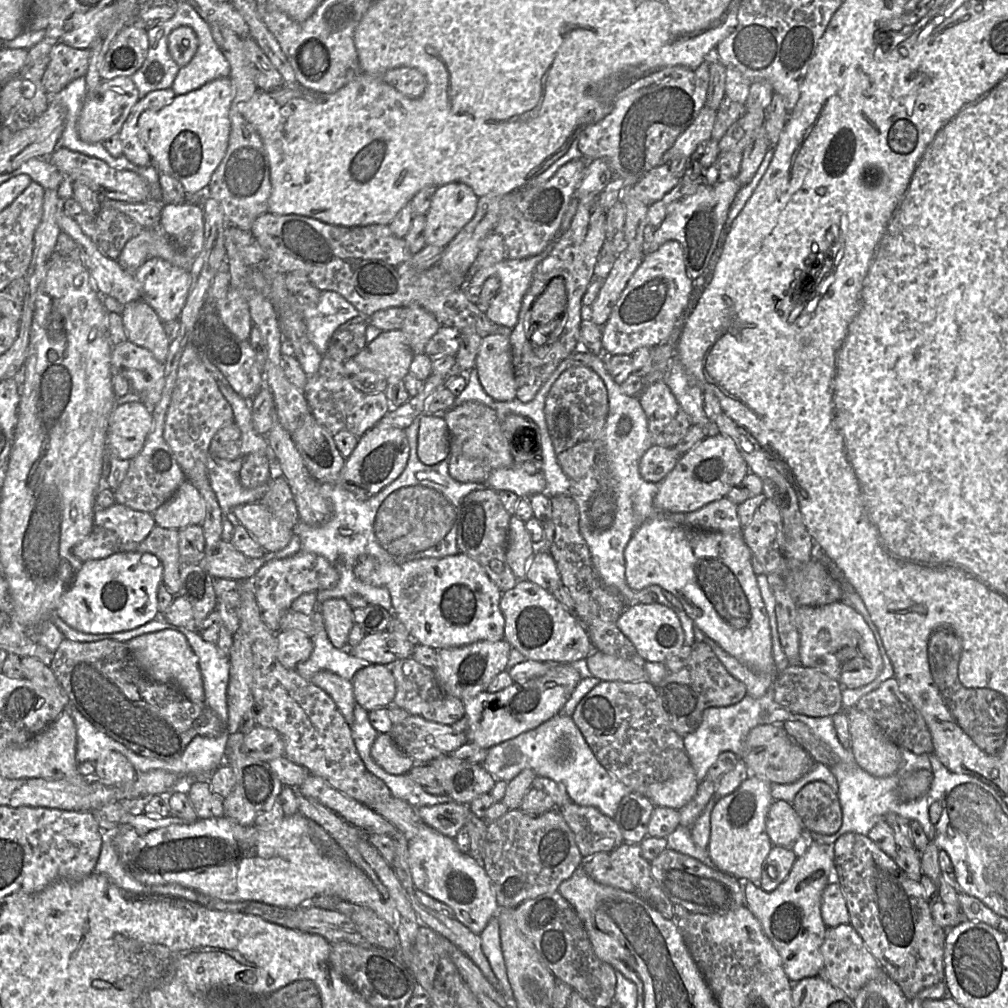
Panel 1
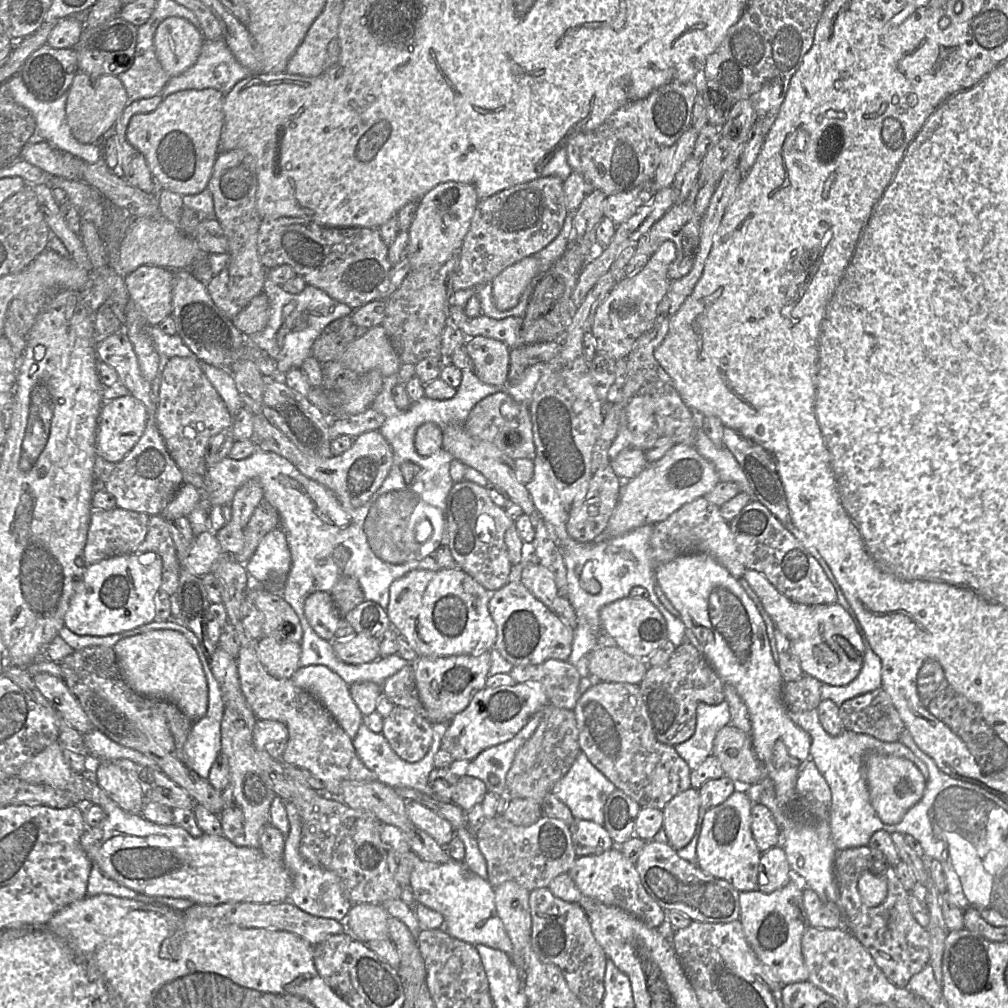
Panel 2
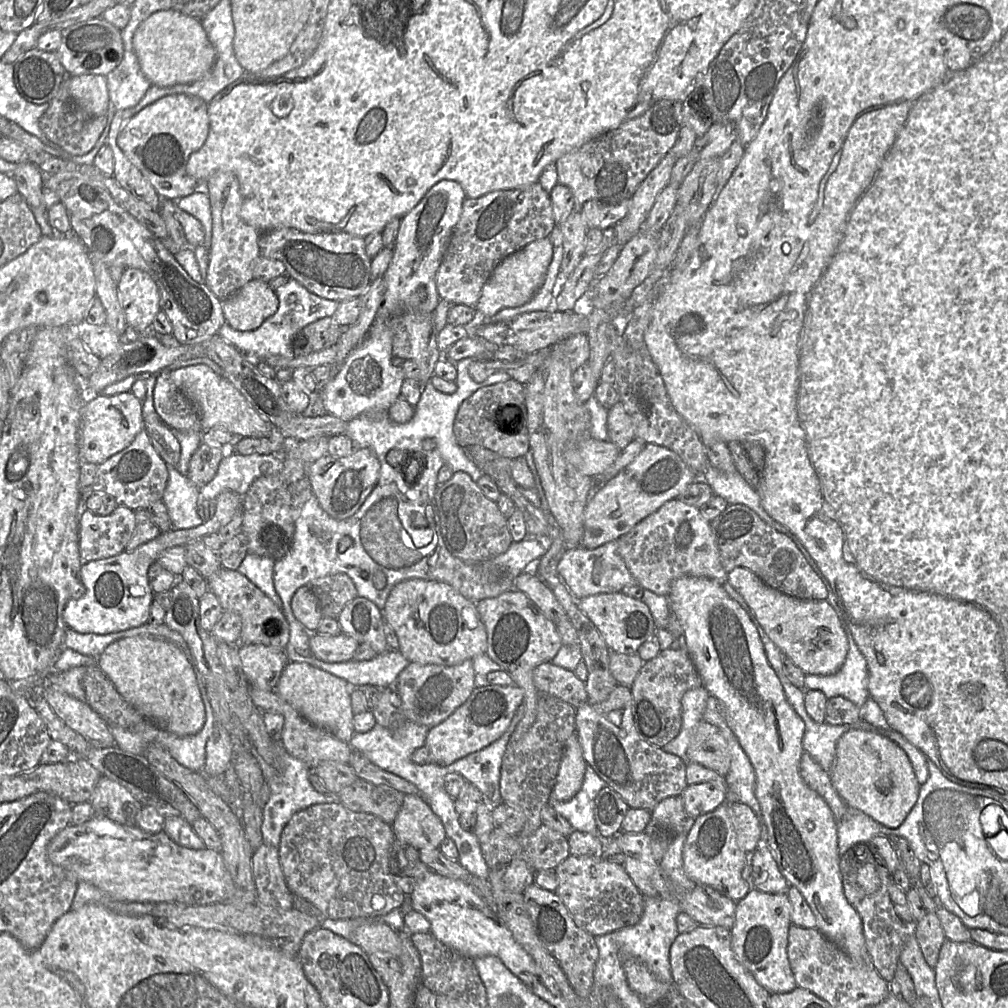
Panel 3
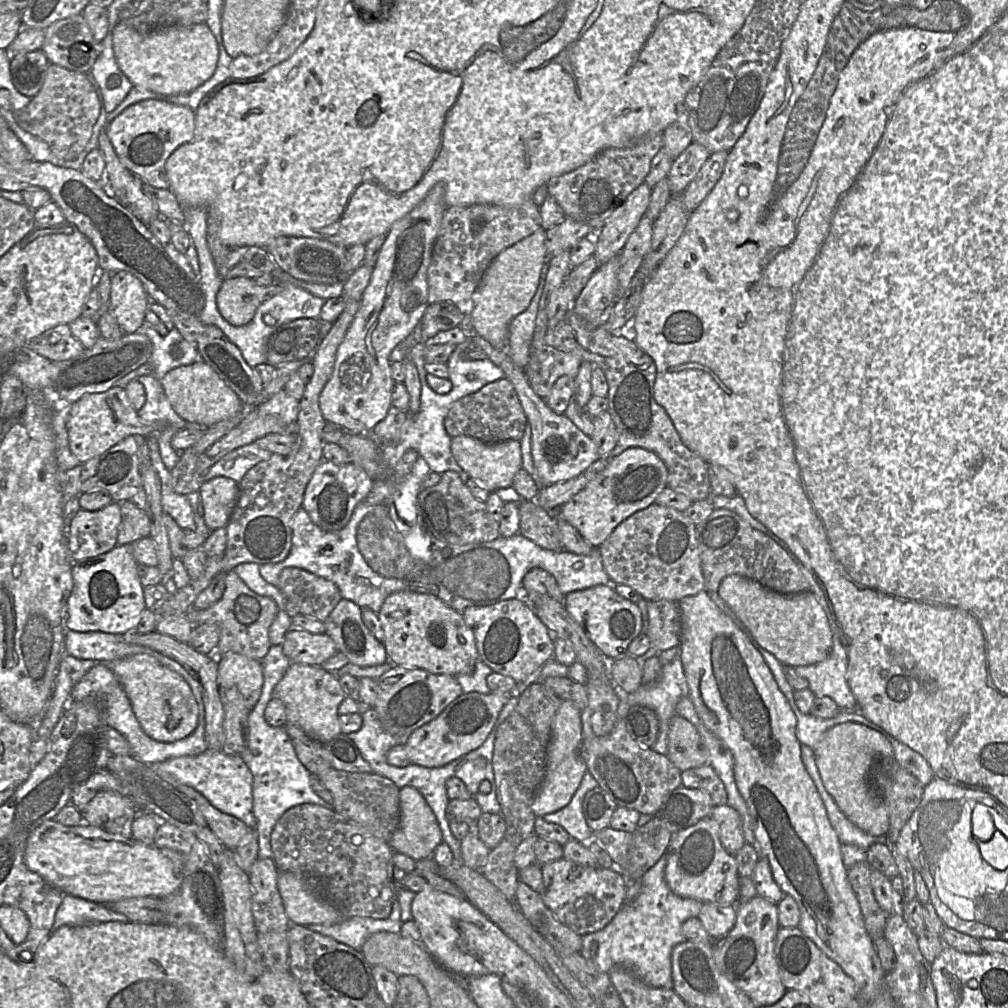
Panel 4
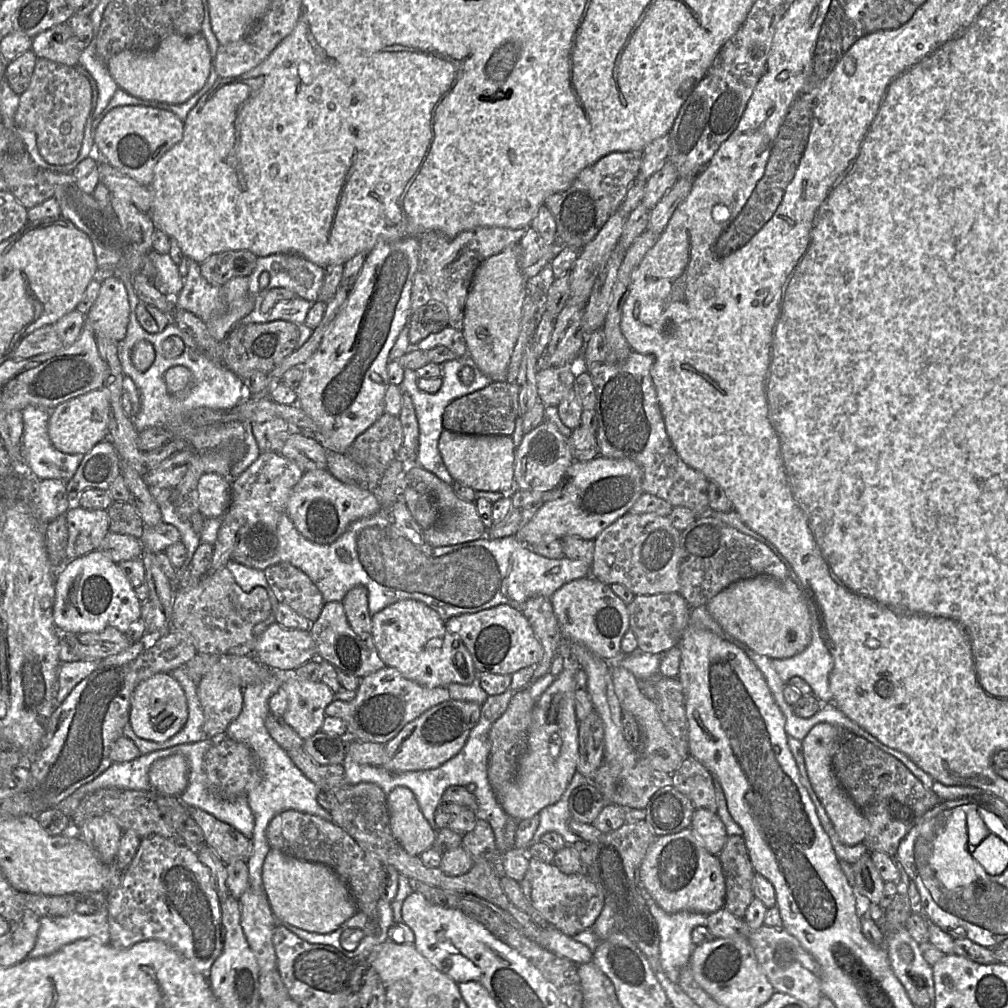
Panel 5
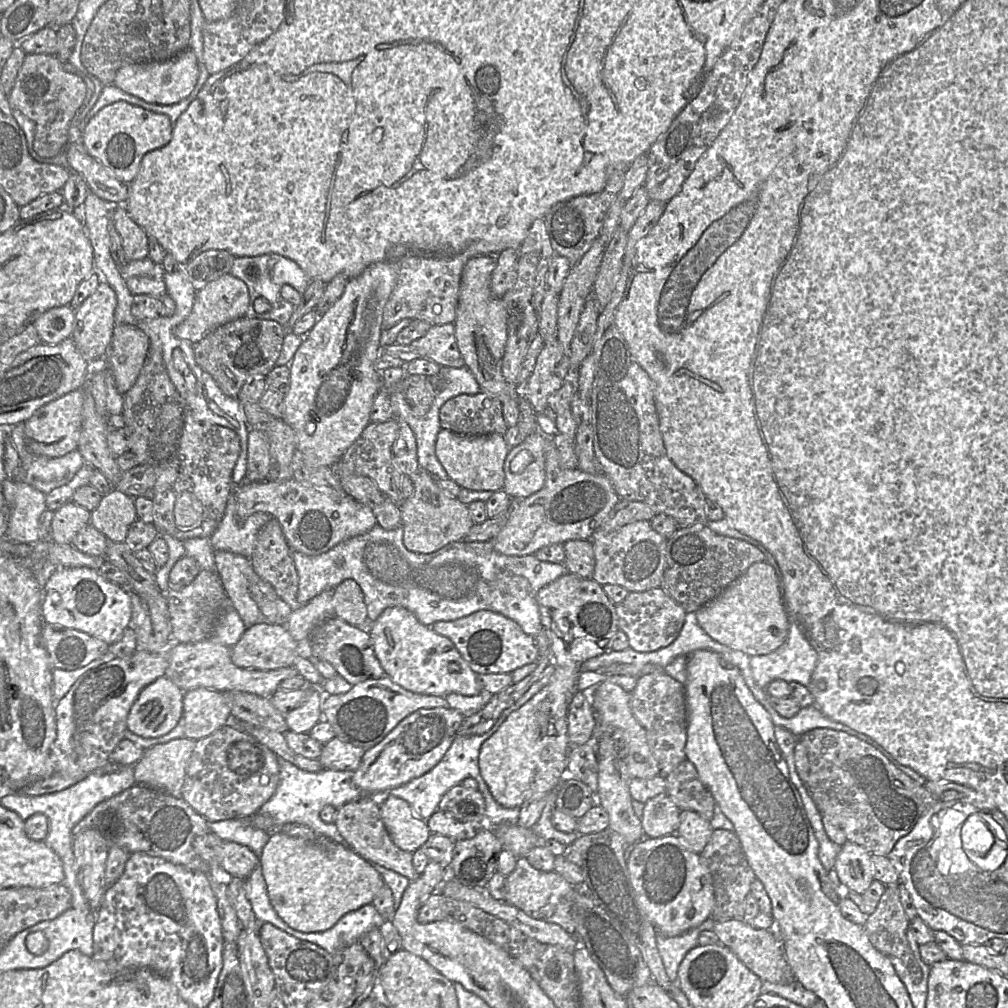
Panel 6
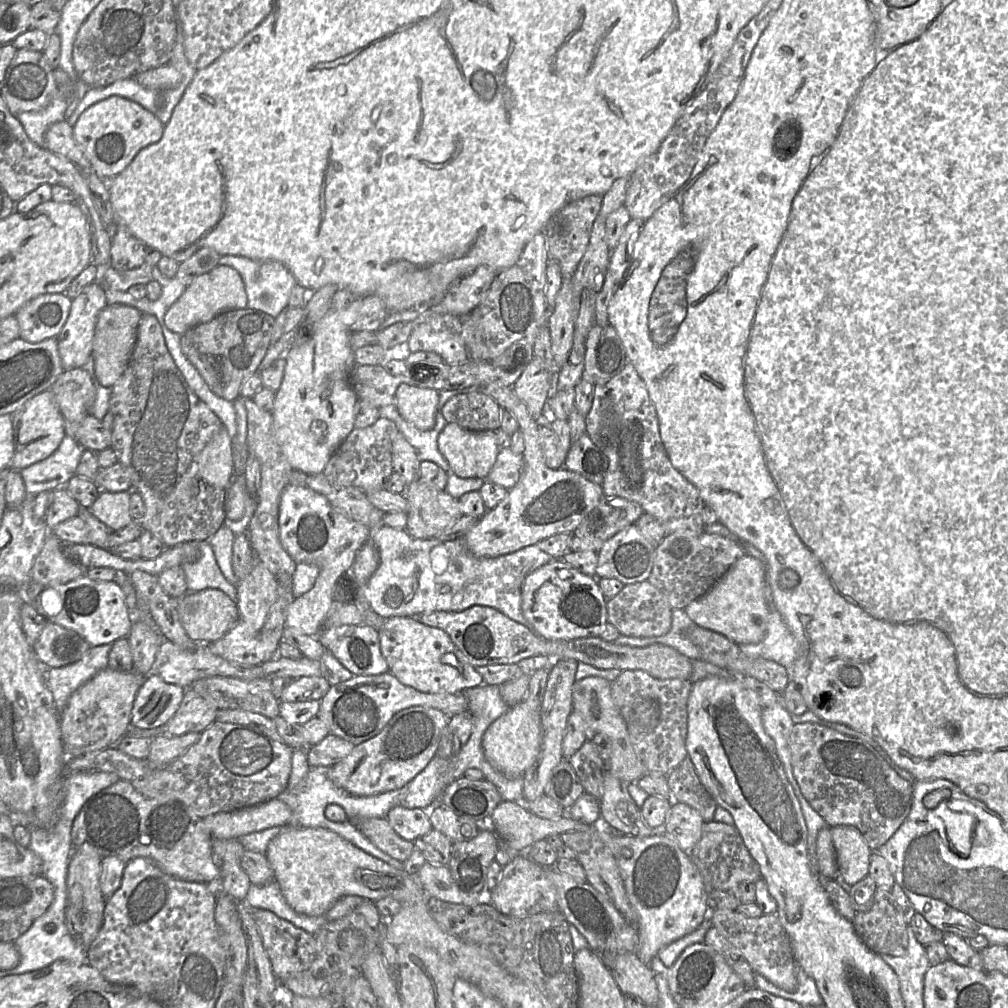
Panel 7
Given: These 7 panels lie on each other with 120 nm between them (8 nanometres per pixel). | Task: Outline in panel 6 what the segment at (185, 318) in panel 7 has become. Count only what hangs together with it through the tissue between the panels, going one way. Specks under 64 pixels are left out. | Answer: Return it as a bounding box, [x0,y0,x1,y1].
[173,273,249,343]

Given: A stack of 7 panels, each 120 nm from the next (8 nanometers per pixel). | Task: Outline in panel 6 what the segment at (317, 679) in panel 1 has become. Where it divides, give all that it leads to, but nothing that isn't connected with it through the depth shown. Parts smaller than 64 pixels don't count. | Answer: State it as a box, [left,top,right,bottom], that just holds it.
[284,686,324,733]

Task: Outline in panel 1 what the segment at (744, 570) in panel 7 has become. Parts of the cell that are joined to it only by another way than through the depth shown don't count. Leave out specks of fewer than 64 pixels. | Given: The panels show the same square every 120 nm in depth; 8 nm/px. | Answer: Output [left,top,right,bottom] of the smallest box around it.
[795,602,883,688]

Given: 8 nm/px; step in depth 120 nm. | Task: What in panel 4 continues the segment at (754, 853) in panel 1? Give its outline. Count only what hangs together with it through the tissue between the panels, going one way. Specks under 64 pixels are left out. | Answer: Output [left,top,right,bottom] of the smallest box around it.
[665,817,739,905]

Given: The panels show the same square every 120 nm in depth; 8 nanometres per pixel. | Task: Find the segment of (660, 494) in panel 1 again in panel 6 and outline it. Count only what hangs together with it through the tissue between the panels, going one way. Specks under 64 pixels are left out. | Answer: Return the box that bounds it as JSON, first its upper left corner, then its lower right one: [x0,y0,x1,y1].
[489,442,621,556]

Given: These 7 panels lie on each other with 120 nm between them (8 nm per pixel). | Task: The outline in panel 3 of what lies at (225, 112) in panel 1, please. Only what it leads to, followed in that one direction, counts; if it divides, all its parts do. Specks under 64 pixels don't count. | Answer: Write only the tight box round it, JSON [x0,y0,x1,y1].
[117,94,209,201]

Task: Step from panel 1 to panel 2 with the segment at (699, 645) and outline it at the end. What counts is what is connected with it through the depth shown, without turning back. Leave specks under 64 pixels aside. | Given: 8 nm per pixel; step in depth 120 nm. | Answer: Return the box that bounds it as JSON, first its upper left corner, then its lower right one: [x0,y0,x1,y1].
[638,642,725,747]

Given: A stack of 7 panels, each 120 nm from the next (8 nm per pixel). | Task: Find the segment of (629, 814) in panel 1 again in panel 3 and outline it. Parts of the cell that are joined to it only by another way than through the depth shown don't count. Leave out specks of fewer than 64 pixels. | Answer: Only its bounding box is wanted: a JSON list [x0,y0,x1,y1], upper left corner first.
[594,788,629,840]

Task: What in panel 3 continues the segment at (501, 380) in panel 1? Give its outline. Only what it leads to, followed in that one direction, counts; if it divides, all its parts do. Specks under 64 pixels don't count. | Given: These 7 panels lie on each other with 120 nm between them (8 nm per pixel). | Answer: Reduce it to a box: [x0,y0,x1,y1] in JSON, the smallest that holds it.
[443,335,499,363]

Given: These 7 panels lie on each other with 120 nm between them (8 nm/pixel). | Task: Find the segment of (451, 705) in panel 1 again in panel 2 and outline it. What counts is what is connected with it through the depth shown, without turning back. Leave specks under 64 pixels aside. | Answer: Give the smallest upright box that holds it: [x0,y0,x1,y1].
[382,663,427,718]

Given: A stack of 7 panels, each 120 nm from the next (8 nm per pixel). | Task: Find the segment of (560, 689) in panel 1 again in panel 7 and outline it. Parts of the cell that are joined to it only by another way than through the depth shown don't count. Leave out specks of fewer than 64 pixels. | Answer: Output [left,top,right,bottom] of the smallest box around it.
[327,706,449,797]

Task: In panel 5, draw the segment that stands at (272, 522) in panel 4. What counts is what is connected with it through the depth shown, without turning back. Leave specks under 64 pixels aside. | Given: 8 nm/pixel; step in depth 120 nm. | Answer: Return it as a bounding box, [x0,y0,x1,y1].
[210,452,303,571]

